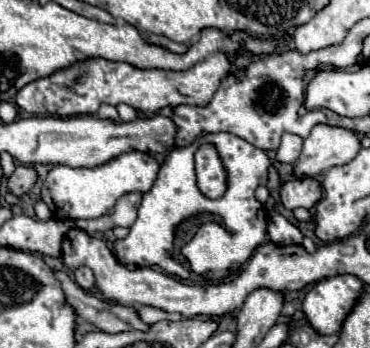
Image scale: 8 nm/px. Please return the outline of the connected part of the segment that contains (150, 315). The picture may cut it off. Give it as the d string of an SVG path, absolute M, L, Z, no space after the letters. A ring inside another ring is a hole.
M140 306L140 308L138 308L138 314L140 314L140 318L142 318L144 322L148 322L148 324L156 324L156 322L160 322L160 320L172 320L172 322L176 322L176 320L182 318L180 314L170 314L170 312L164 312L164 310L156 310L156 308L152 308L152 306Z

